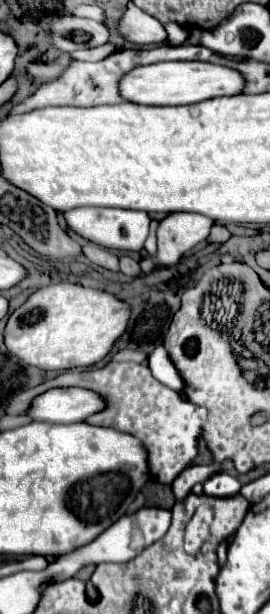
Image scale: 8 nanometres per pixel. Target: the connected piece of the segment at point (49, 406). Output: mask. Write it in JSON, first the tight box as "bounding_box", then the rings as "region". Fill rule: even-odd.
{"bounding_box":[26,388,104,424],"region":[[[54,388],[36,396],[26,416],[34,422],[72,424],[82,422],[100,408],[104,408],[104,400],[96,392],[84,388]]]}

